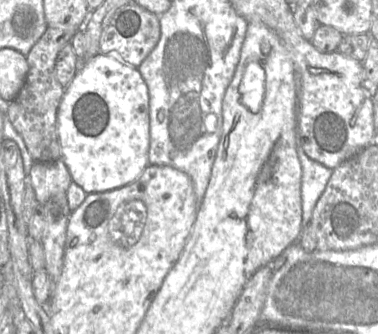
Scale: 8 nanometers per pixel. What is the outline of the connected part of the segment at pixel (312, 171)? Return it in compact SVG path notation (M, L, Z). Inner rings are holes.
M295 127L295 149L301 165L301 209L302 209L302 219L301 219L301 233L305 226L310 222L313 209L323 193L326 184L331 177L332 171L310 159L303 151L301 147L301 138L299 133L299 128Z

